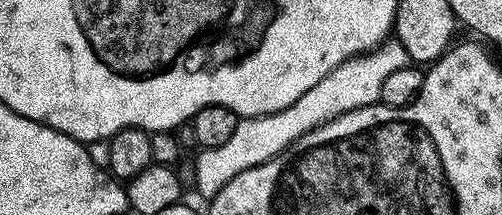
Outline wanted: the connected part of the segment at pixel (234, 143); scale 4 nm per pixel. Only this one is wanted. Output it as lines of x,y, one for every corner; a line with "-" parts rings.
395,37
388,38
386,43
353,59
346,59
337,65
313,89
301,93
293,105
281,109
272,115
256,115
240,118
237,129
233,129
233,137
225,141
225,145
202,148
195,159
195,187
204,197
216,195
218,191
237,173
245,169
253,169
274,155
280,155
291,144
296,143
306,131
312,131
335,119
338,115
349,113
353,109
372,107
379,102
381,84
397,69
408,66
409,60
405,49

